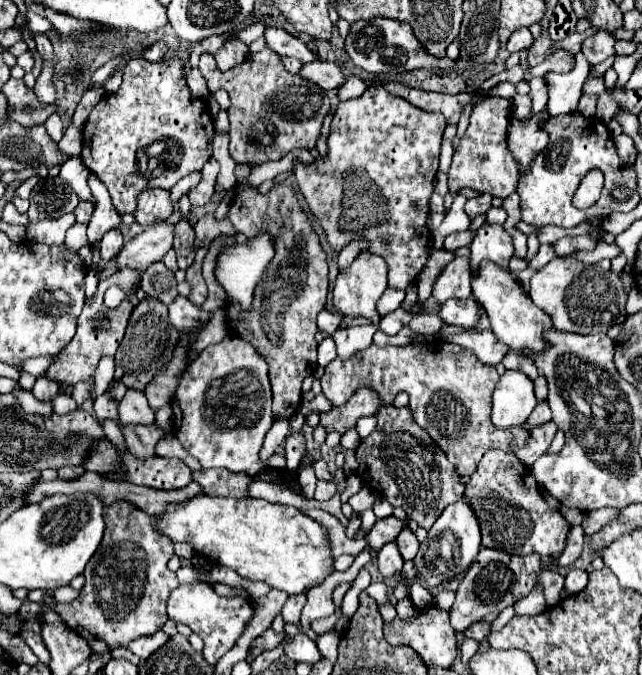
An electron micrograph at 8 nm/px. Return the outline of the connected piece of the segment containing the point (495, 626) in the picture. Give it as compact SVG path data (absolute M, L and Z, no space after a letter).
M506 608L506 610L502 610L502 612L498 614L498 618L492 622L492 632L498 632L500 628L504 628L504 626L510 622L512 616L514 616L514 608Z

